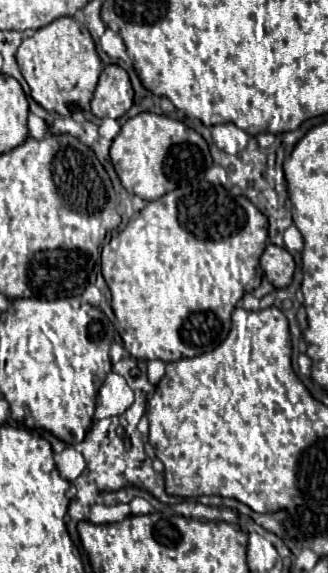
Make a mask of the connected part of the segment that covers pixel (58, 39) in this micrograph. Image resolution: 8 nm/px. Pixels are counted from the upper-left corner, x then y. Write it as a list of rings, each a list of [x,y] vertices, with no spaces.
[[[58,18],[52,24],[24,38],[16,54],[20,72],[30,86],[30,96],[48,112],[70,118],[76,112],[88,112],[94,88],[102,72],[102,60],[88,28],[72,18]]]

